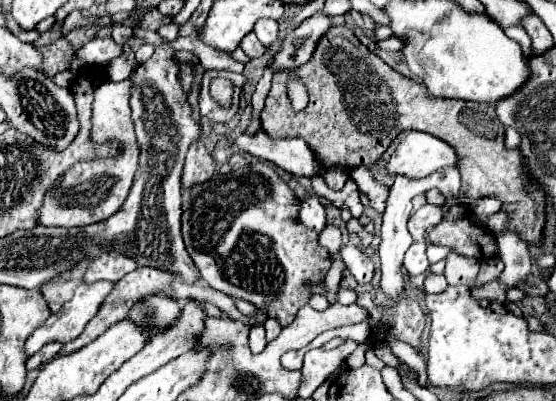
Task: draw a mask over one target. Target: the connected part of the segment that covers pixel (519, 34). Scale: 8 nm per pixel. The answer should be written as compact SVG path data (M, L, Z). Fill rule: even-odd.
M508 28L506 34L508 34L512 40L516 40L516 42L522 46L522 50L530 50L530 36L526 34L524 28Z

